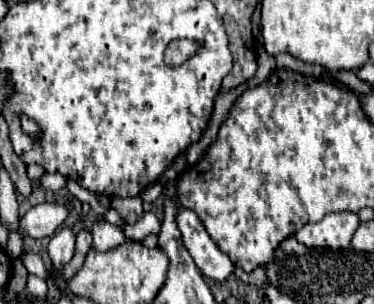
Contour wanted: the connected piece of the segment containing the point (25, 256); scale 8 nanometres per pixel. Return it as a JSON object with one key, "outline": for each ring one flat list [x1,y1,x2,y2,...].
{"outline":[[22,252,20,260,24,262,26,270,28,270,28,272,32,272,34,276,40,276,40,278,48,278,46,266,44,266,44,262,42,262,42,258,40,258,38,254,34,254,34,252]]}

